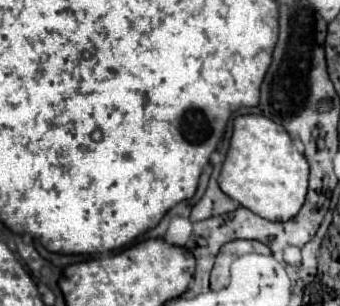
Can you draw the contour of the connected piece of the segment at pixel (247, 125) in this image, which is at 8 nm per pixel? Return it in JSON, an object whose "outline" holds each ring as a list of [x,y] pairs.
{"outline":[[[239,115],[233,119],[233,135],[221,167],[219,187],[239,205],[269,221],[295,217],[307,195],[309,165],[293,147],[289,133],[263,115]]]}

